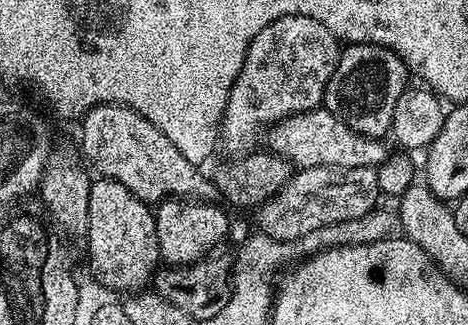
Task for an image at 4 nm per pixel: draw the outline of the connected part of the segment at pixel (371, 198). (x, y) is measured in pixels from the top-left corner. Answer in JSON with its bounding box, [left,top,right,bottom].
[257,167,381,241]

